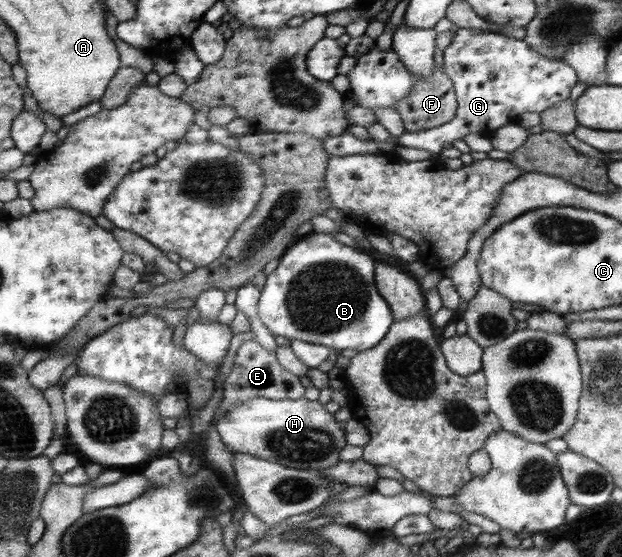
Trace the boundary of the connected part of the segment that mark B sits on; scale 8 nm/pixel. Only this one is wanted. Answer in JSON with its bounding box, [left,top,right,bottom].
[258,233,395,352]

